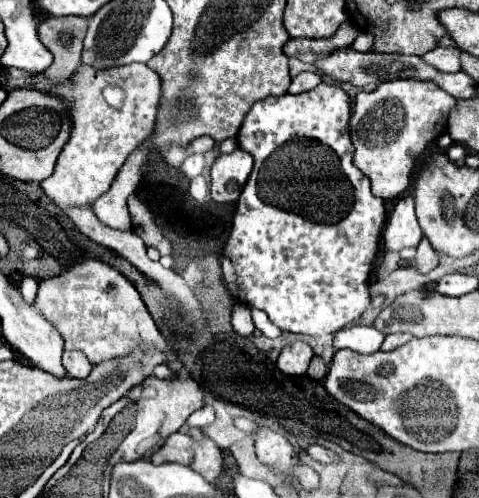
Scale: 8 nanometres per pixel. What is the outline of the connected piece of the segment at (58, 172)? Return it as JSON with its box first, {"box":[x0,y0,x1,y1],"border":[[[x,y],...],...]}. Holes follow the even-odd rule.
{"box":[40,64,160,208],"border":[[[82,64],[68,84],[60,84],[60,88],[50,88],[46,92],[60,96],[64,104],[68,104],[72,132],[58,156],[52,176],[40,182],[40,188],[60,208],[68,208],[68,204],[90,208],[98,196],[108,192],[126,156],[144,140],[144,136],[152,134],[160,100],[160,76],[146,64],[116,66],[110,70],[94,70],[92,66]],[[110,84],[122,88],[126,94],[124,104],[118,110],[110,108],[102,96],[104,86]]]}

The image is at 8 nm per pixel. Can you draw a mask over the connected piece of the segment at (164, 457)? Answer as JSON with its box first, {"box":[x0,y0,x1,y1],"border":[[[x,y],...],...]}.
{"box":[152,432,222,482],"border":[[[174,432],[164,446],[152,454],[154,464],[178,462],[190,466],[194,472],[204,476],[208,482],[214,482],[222,474],[222,452],[208,438],[202,444],[196,444],[188,434]]]}

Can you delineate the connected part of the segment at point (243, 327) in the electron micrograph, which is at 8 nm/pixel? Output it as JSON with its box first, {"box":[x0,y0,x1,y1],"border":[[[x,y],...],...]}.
{"box":[232,304,254,336],"border":[[[242,304],[234,306],[234,310],[232,310],[232,326],[242,336],[250,336],[254,332],[252,316],[250,316],[250,312],[248,312],[246,306],[242,306]]]}

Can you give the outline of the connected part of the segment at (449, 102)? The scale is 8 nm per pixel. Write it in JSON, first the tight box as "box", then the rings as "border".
{"box":[350,80,456,198],"border":[[[428,80],[382,82],[374,92],[356,96],[350,118],[350,136],[356,148],[354,164],[370,178],[374,196],[398,198],[410,186],[418,158],[430,142],[446,132],[452,108],[456,108],[456,98]]]}

